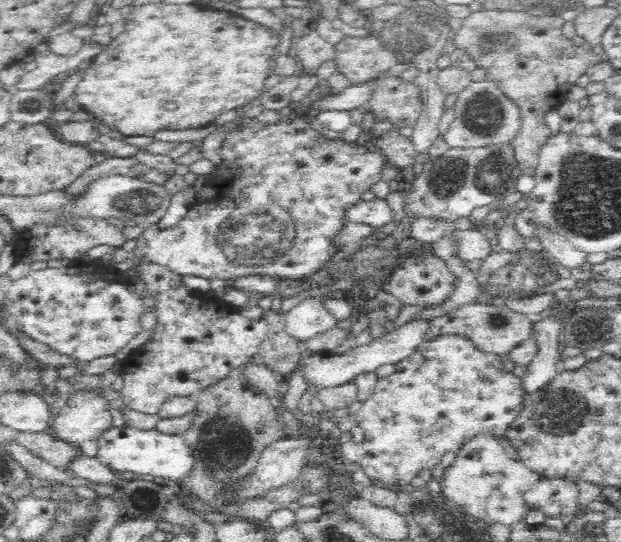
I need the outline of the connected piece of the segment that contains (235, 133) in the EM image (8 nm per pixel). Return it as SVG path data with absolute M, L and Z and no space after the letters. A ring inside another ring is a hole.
M253 117L243 119L239 127L231 127L226 134L225 139L220 140L218 147L219 161L215 165L214 172L208 176L203 183L201 190L196 193L196 198L189 211L183 219L180 219L175 225L161 227L161 224L151 224L143 233L136 237L137 247L142 251L142 255L149 262L163 264L170 267L171 271L181 276L197 276L212 279L237 280L248 276L268 276L276 280L288 280L299 283L299 281L308 281L308 278L321 269L331 257L339 254L345 245L338 243L339 233L347 225L349 216L347 211L357 205L362 200L362 195L371 189L377 181L381 181L383 168L388 165L386 159L368 145L360 146L357 142L347 142L341 138L333 140L325 135L315 131L310 127L310 121L307 118L300 117L294 121L289 120L286 123L269 125Z

